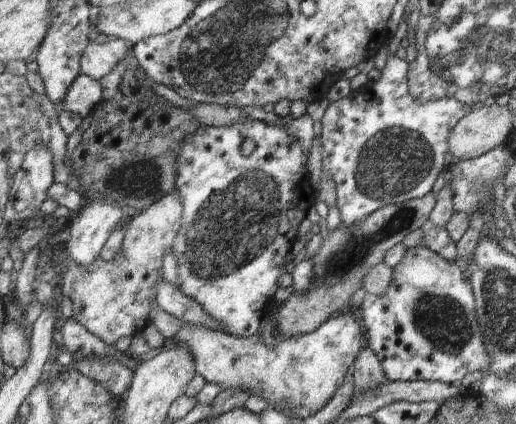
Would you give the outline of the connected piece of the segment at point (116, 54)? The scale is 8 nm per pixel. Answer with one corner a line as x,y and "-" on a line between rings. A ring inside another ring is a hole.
110,38
106,44
90,41
80,57
80,73
99,81
101,77
113,71
119,61
125,59
131,45
125,40

